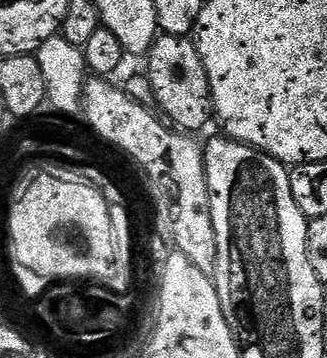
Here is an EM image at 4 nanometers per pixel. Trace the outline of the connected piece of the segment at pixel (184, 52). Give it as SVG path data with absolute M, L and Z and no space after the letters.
M162 33L154 40L154 46L144 64L155 95L155 106L161 110L171 126L182 131L195 131L194 129L202 129L212 121L214 100L210 97L208 71L204 71L197 44L190 37Z

